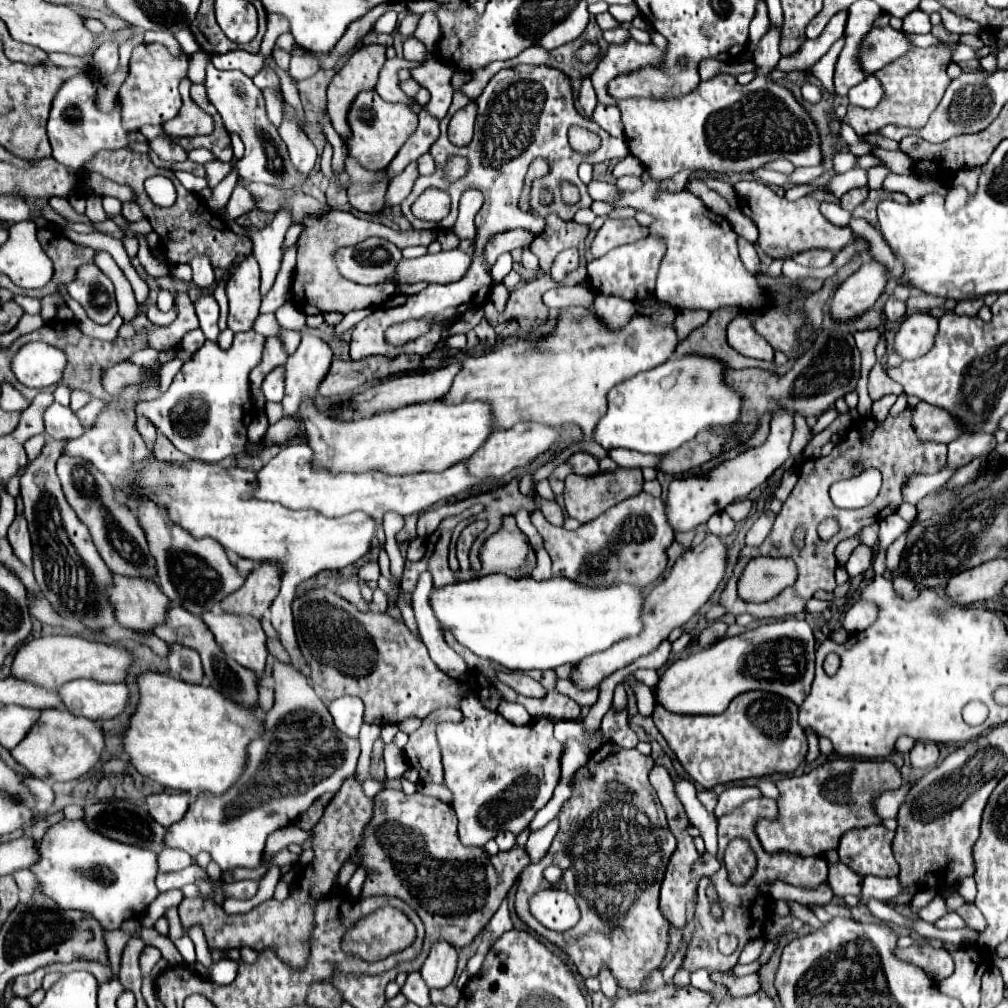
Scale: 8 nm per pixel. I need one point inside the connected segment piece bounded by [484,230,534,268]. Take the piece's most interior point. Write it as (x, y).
(507, 241)

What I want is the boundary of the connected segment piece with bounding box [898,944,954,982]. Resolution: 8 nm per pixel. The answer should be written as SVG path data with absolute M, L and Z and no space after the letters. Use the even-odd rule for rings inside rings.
M924 944L922 948L902 948L898 950L898 956L902 960L912 960L920 968L924 968L928 976L934 978L936 982L948 978L954 970L952 954L946 948L932 948Z

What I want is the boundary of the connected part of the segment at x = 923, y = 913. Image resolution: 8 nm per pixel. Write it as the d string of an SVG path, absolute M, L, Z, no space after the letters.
M936 896L932 902L928 902L920 912L918 912L918 916L924 920L924 922L936 922L938 918L942 918L944 914L946 914L948 910L946 910L946 902L944 902L944 898L942 896Z

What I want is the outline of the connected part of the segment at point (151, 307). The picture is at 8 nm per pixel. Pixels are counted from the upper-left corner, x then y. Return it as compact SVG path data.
M146 304L146 316L150 318L150 322L154 324L170 324L174 320L174 312L162 312L156 304Z

